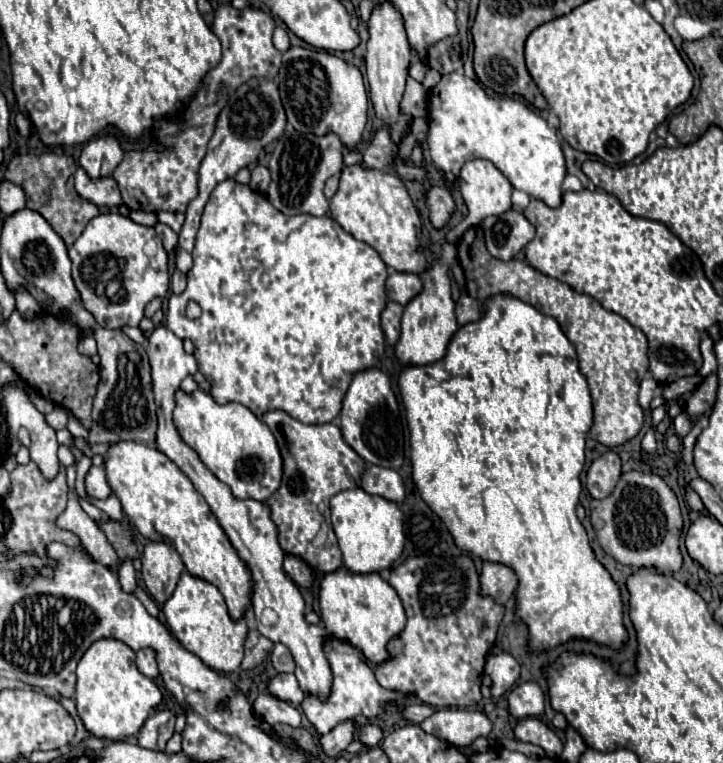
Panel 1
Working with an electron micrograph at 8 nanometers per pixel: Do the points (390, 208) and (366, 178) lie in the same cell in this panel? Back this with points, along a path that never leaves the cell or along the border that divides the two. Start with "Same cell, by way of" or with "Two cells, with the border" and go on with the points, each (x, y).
Same cell, by way of (383, 188)

